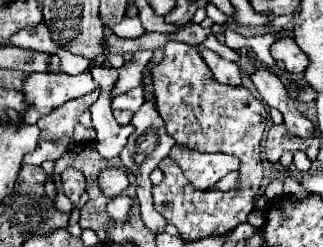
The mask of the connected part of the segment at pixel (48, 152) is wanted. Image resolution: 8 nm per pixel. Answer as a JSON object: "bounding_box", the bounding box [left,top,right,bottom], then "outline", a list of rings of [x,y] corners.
{"bounding_box":[24,139,74,165],"outline":[[[40,139],[36,151],[28,153],[24,157],[24,163],[28,163],[28,165],[42,165],[48,159],[56,161],[62,153],[66,153],[70,149],[72,143],[74,143],[72,139],[60,139],[60,141],[44,141],[44,139]]]}

